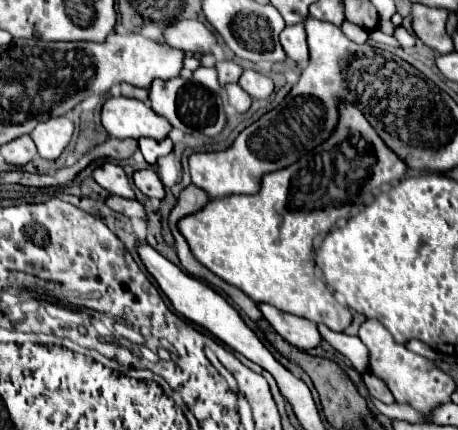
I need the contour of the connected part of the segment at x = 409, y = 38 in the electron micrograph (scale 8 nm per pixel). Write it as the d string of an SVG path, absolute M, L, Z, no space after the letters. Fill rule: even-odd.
M403 26L396 27L394 36L399 40L402 47L411 47L416 42L416 37L408 32Z

